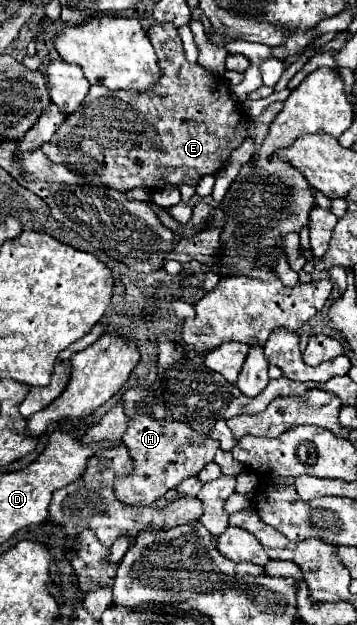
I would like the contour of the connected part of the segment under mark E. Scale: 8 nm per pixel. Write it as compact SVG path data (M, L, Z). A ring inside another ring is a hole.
M166 22L166 24L156 24L156 26L148 32L148 38L150 38L150 42L152 42L152 46L154 46L154 50L156 50L156 56L158 56L158 62L160 62L160 68L162 68L162 78L160 78L160 82L158 82L154 88L150 88L150 90L146 90L146 92L142 92L142 94L140 94L140 92L128 92L128 90L110 92L110 90L106 90L104 86L92 86L90 92L88 92L88 96L86 96L86 100L84 100L84 104L82 104L72 116L68 116L68 118L64 120L64 124L56 130L56 134L52 136L52 140L50 140L48 144L44 144L42 152L44 152L44 156L48 156L50 162L54 162L54 164L64 164L70 172L78 172L80 176L98 176L100 182L106 184L110 190L120 190L120 192L132 190L132 188L136 188L136 186L142 186L142 188L146 188L146 190L160 190L160 188L166 188L166 186L180 188L182 184L196 186L198 180L200 180L204 174L216 174L216 172L228 162L232 150L236 150L236 148L244 142L244 138L246 138L246 134L248 134L248 122L250 122L250 120L248 120L248 116L242 112L242 108L238 106L238 102L232 100L228 82L226 82L224 78L214 76L212 72L204 70L200 64L190 64L190 62L186 60L184 50L182 50L182 40L180 40L180 36L178 36L178 32L176 32L176 28L174 28L172 24L168 24L168 22Z

